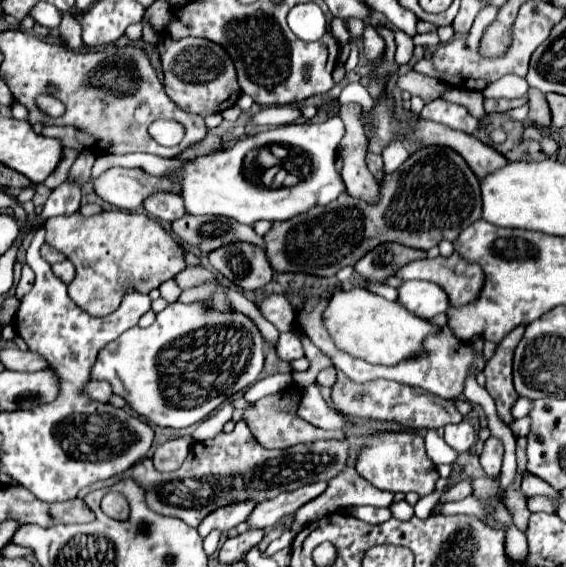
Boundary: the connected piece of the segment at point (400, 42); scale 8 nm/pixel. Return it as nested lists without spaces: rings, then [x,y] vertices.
[[[395,31],[395,43],[397,43],[395,63],[397,65],[405,65],[413,57],[413,41],[411,41],[411,37],[407,33]]]

